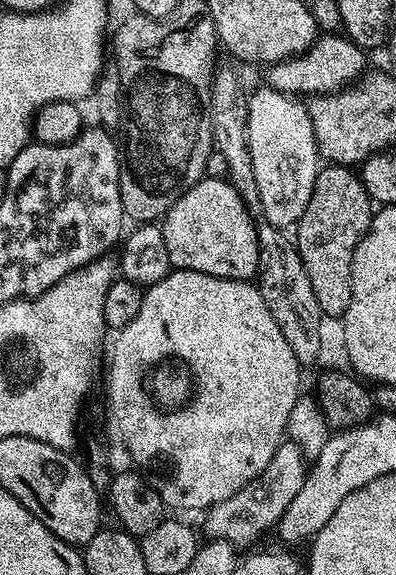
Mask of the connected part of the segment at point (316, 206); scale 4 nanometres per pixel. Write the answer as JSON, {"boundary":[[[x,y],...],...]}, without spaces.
{"boundary":[[[324,164],[316,175],[308,206],[293,229],[293,240],[299,247],[301,263],[305,263],[322,316],[324,313],[339,319],[349,307],[351,260],[359,240],[370,227],[372,216],[373,202],[365,191],[362,176],[346,165]]]}

